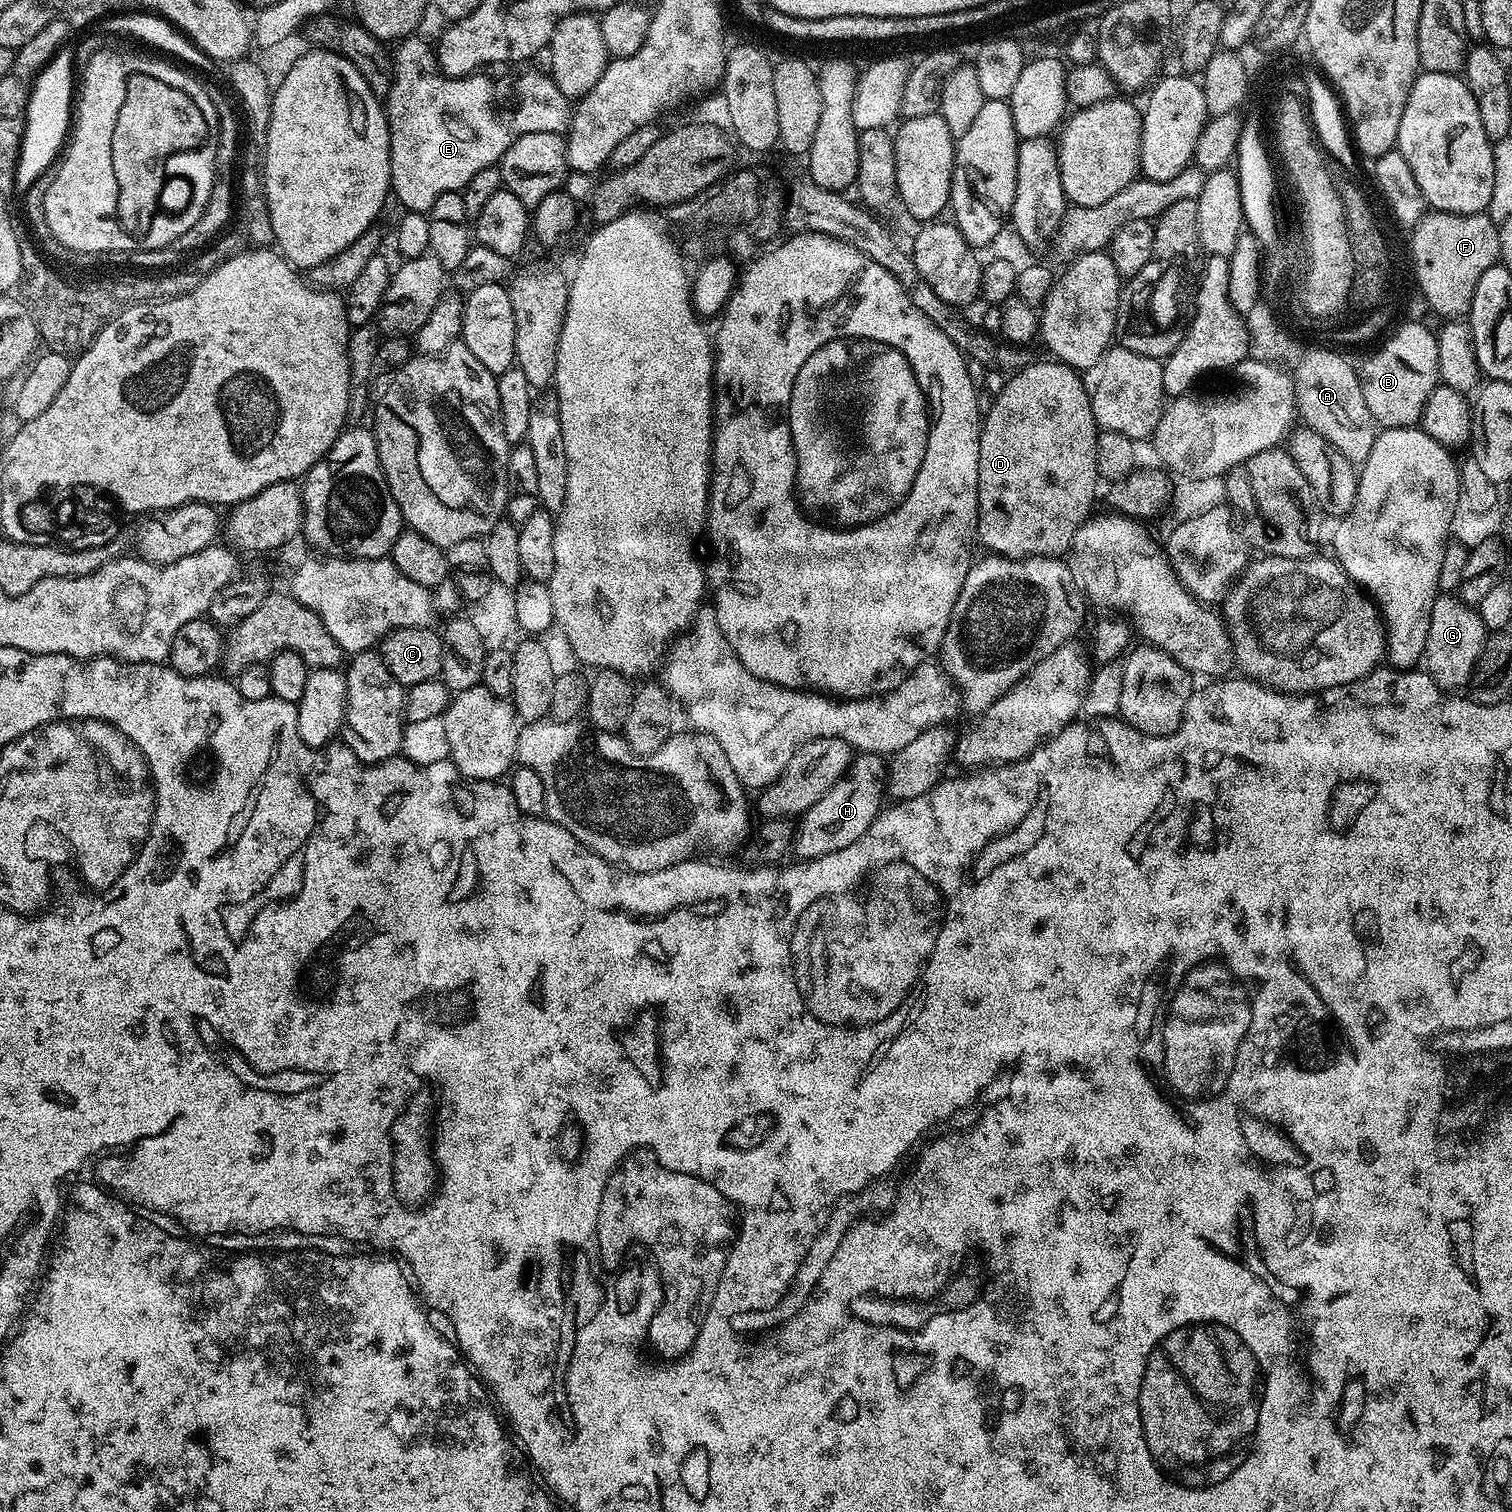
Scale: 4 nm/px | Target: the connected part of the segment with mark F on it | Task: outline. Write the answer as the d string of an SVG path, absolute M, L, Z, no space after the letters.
M1428 210L1411 232L1410 243L1416 248L1421 284L1435 304L1432 312L1440 318L1463 317L1472 307L1478 278L1499 261L1498 225L1484 212L1463 216Z

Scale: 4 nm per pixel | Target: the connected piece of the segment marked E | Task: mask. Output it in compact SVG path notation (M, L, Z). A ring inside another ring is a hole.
M405 37L399 41L393 57L393 82L386 97L388 130L391 134L390 190L405 211L427 213L442 194L463 191L479 170L497 165L522 134L567 133L573 109L569 97L558 90L547 71L528 68L525 72L516 73L515 69L510 68L500 76L490 76L487 72L445 76L431 43L418 37Z

